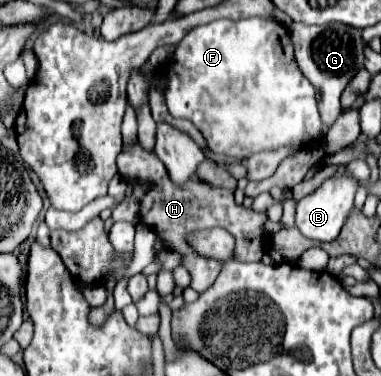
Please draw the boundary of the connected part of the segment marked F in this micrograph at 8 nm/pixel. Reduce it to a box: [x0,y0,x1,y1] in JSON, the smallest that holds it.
[162,18,328,160]

